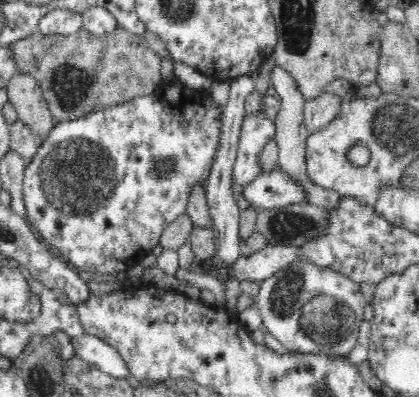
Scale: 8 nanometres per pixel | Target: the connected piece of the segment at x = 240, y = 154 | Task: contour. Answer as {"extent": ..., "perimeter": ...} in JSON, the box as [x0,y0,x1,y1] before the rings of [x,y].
{"extent":[232,107,276,208],"perimeter":[[[245,107],[245,117],[241,123],[238,139],[237,157],[233,165],[232,181],[236,183],[233,198],[239,208],[251,206],[243,197],[243,188],[252,183],[263,172],[261,166],[261,151],[265,149],[267,141],[276,139],[274,121],[267,116],[263,108],[259,111],[249,111]]]}

